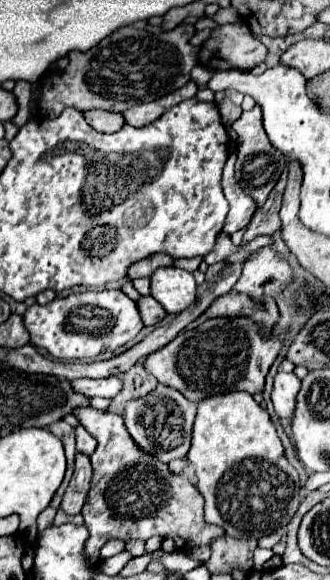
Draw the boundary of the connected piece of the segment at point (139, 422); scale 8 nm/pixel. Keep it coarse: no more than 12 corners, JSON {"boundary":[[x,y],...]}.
{"boundary":[[158,384],[126,404],[126,428],[170,462],[190,448],[196,404]]}

